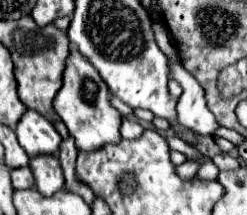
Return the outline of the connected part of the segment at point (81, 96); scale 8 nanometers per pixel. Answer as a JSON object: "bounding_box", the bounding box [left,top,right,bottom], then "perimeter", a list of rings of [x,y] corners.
{"bounding_box":[54,51,120,151],"perimeter":[[[72,51],[66,61],[64,71],[64,87],[58,91],[54,99],[54,109],[68,127],[70,135],[76,139],[76,147],[80,151],[102,149],[108,143],[120,143],[120,113],[110,105],[110,91],[104,85],[100,73],[96,73],[94,65],[88,63],[78,51]]]}

